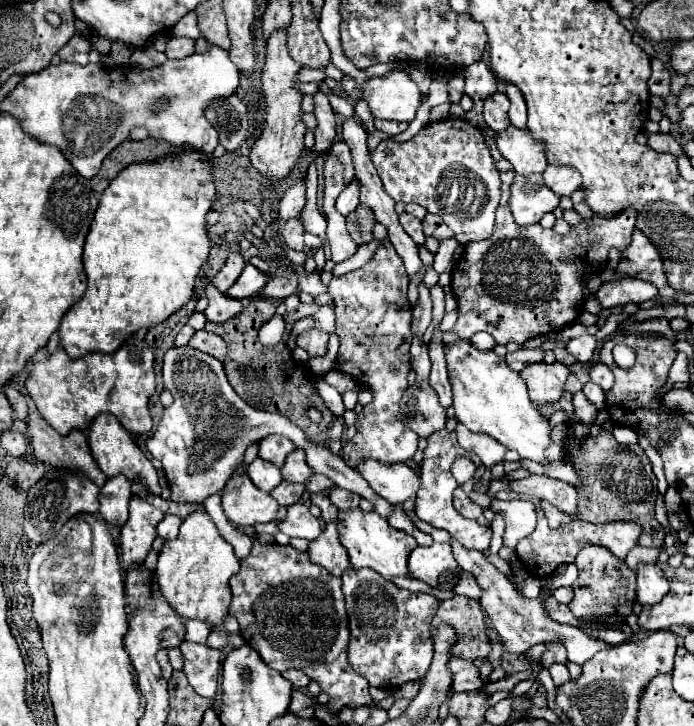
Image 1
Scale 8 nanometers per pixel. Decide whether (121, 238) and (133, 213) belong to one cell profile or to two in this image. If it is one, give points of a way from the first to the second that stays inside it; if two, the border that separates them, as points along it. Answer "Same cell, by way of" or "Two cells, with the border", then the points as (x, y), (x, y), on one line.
Same cell, by way of (123, 226)

